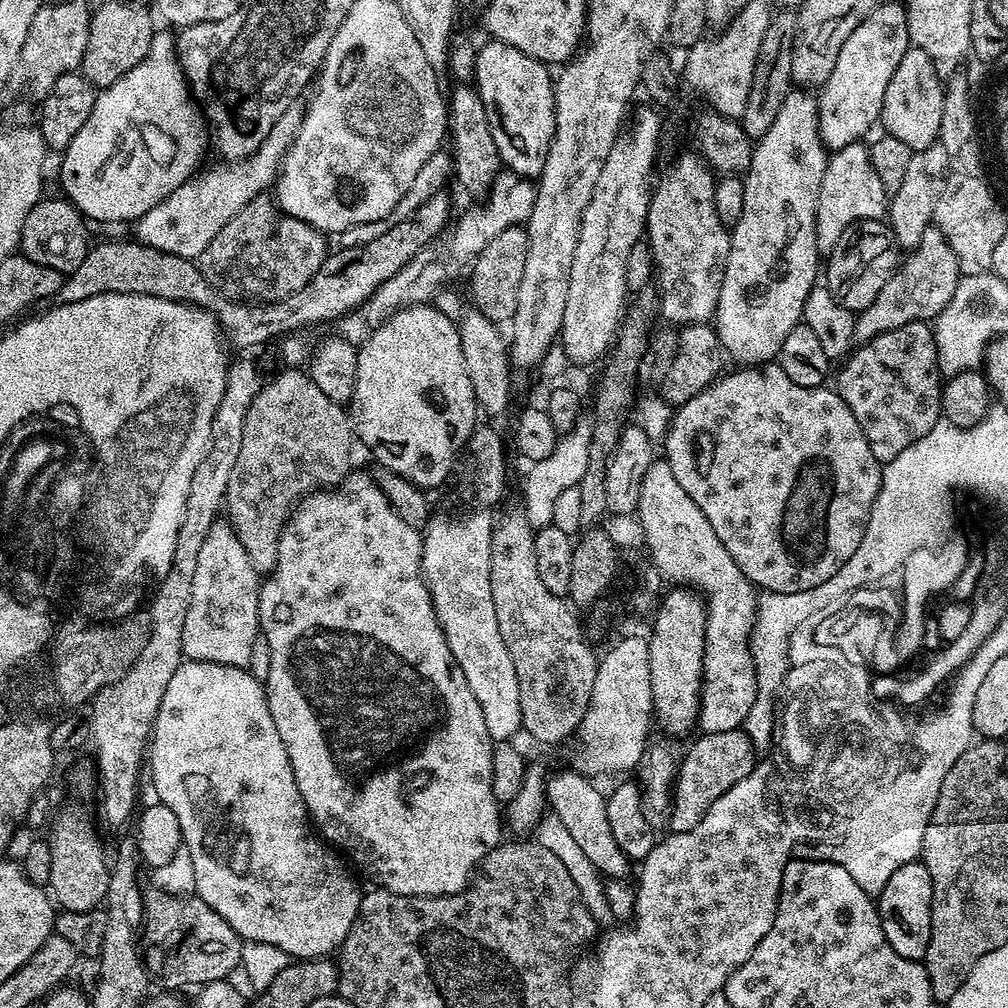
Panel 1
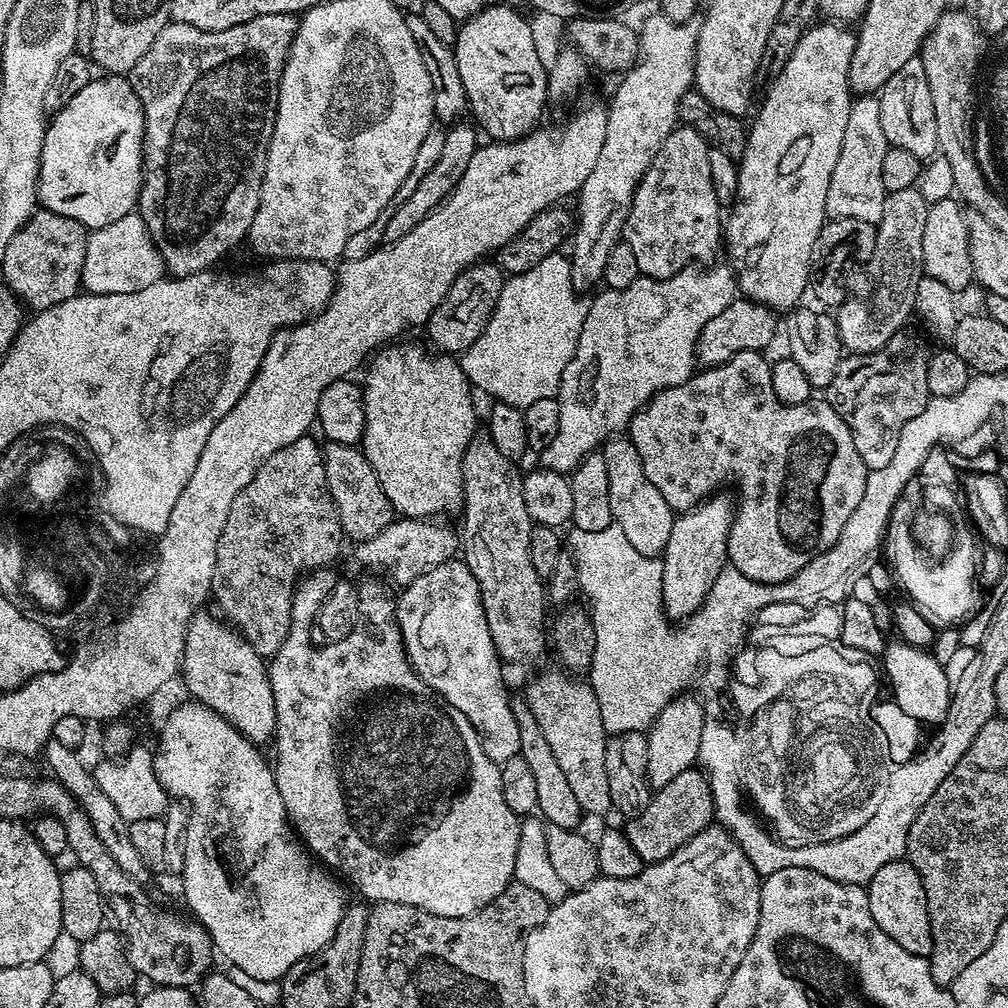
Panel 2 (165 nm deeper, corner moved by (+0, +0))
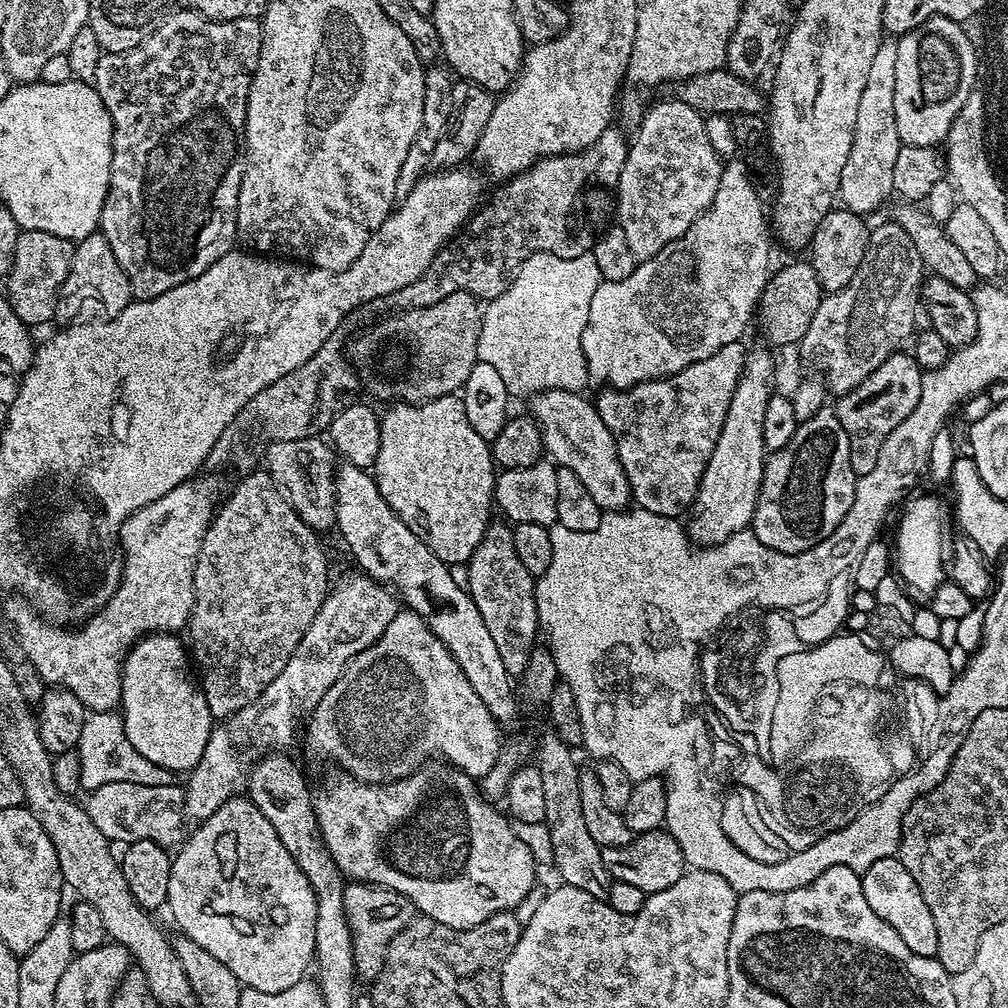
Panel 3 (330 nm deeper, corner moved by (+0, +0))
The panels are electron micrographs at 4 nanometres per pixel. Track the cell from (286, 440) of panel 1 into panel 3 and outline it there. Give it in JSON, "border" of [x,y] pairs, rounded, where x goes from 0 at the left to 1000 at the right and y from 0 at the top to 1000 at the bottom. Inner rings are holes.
{"border":[[[247,467],[245,469],[247,472],[231,486],[230,493],[227,496],[225,493],[217,501],[214,511],[210,514],[209,522],[200,534],[200,542],[196,546],[196,558],[192,562],[192,601],[185,624],[189,654],[196,667],[196,662],[198,662],[198,667],[202,670],[200,686],[208,700],[208,708],[218,716],[225,715],[226,711],[232,709],[236,703],[243,702],[248,696],[252,696],[252,692],[256,692],[256,688],[260,688],[260,685],[264,685],[264,681],[268,681],[268,677],[272,677],[272,673],[280,669],[280,661],[288,657],[288,649],[292,649],[292,641],[296,641],[296,637],[300,637],[300,629],[308,625],[308,617],[312,617],[312,609],[315,609],[319,597],[325,592],[327,586],[325,552],[321,549],[320,538],[317,537],[320,535],[313,524],[307,524],[304,518],[300,518],[300,514],[292,507],[290,501],[282,495],[281,491],[276,490],[273,483],[268,482],[265,467],[249,468]]]}

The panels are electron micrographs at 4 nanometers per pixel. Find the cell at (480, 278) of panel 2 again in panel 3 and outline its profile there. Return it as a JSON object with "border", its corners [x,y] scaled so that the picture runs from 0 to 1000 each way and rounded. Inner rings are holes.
{"border":[[[455,290],[446,292],[446,296],[438,296],[438,300],[431,300],[431,304],[412,306],[396,313],[386,312],[374,317],[351,341],[352,352],[353,349],[357,352],[355,372],[360,388],[377,397],[403,401],[422,401],[425,397],[455,390],[462,375],[466,375],[466,367],[470,367],[474,359],[472,352],[477,313],[477,299],[466,292]]]}

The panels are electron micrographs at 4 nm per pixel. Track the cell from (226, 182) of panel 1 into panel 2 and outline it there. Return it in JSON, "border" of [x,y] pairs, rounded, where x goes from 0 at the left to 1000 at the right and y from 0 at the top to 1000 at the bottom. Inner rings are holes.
{"border":[[[138,209],[126,210],[117,220],[94,227],[85,240],[85,260],[81,260],[79,281],[84,291],[133,292],[153,284],[153,280],[164,277],[165,267],[161,252],[155,246],[147,225]]]}

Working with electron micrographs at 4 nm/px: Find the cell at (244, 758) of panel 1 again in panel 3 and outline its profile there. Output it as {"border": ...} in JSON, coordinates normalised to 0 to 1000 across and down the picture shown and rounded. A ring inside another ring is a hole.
{"border":[[[235,788],[220,800],[216,800],[216,804],[212,804],[212,808],[208,808],[208,812],[197,814],[195,821],[198,822],[191,829],[189,826],[171,849],[166,904],[171,904],[171,909],[175,912],[175,917],[180,921],[179,925],[183,929],[191,933],[196,938],[200,938],[200,941],[210,946],[212,950],[216,950],[216,953],[220,954],[233,970],[238,972],[241,979],[260,982],[264,986],[276,986],[280,982],[288,982],[288,978],[292,978],[297,972],[301,972],[307,967],[313,947],[312,915],[315,915],[315,895],[312,891],[312,883],[308,879],[304,867],[300,867],[296,855],[292,855],[292,851],[288,851],[288,843],[284,843],[284,839],[280,839],[280,831],[276,831],[276,827],[272,827],[272,819],[268,819],[268,815],[264,815],[264,812],[258,807],[256,800],[252,800],[252,796],[241,789]]]}

